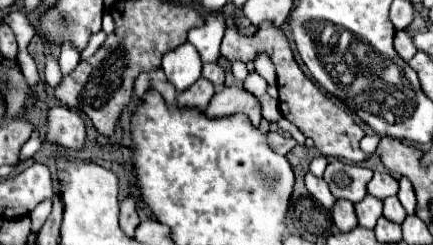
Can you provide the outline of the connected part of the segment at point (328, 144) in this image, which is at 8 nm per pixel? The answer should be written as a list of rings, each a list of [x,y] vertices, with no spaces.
[[[261,23],[259,31],[253,37],[243,36],[235,27],[226,29],[221,43],[221,55],[225,55],[229,61],[241,59],[243,63],[253,61],[257,53],[269,53],[269,57],[273,59],[275,67],[277,67],[277,87],[279,93],[279,107],[282,116],[289,119],[305,137],[315,141],[315,147],[321,155],[325,157],[343,157],[347,161],[353,163],[361,163],[367,161],[371,155],[363,153],[359,147],[359,141],[365,137],[365,131],[361,129],[361,125],[355,123],[355,119],[341,109],[339,105],[335,105],[335,101],[323,93],[297,65],[289,39],[287,35],[281,31],[281,27],[273,27],[273,23]]]

